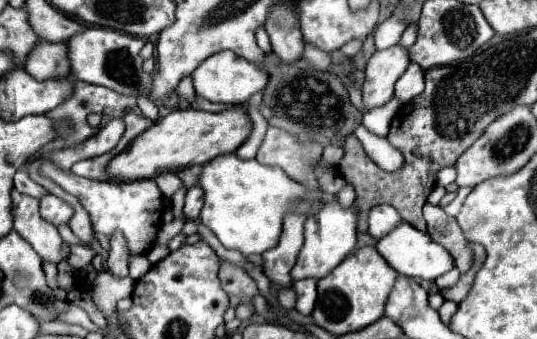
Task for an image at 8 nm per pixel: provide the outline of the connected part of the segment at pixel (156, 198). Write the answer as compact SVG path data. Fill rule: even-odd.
M45 160L39 172L59 184L65 192L79 198L81 206L91 214L91 224L95 232L111 236L115 230L121 230L129 242L129 250L133 254L145 254L161 226L161 212L163 212L163 194L153 180L139 180L139 182L99 182L81 178L73 172L65 172L55 166L51 160Z

